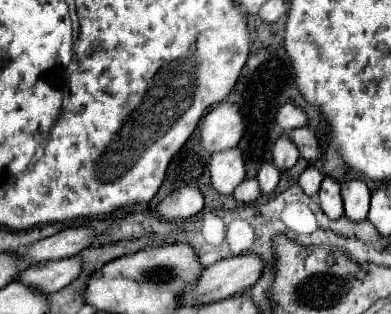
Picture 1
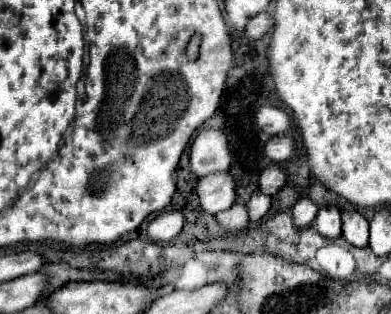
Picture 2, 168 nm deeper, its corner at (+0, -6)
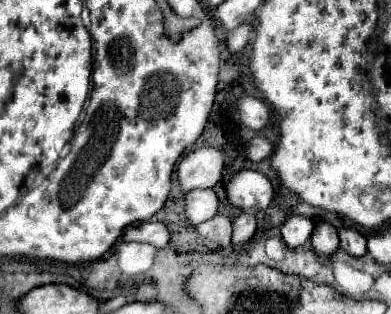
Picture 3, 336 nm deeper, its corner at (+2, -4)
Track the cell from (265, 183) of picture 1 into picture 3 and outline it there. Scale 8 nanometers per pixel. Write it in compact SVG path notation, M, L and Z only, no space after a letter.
M242 212L232 222L232 244L246 246L256 232L256 218L254 212Z

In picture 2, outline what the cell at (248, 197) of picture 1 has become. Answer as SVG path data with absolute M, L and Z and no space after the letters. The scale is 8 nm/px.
M232 204L228 210L216 214L218 224L222 224L226 230L242 230L250 224L250 216L248 216L248 206L244 204Z

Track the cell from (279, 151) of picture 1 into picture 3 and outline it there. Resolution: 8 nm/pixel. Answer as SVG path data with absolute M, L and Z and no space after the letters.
M244 168L232 174L232 178L226 184L228 204L240 210L246 210L246 212L258 212L258 210L268 208L272 202L272 194L274 194L274 188L270 180L256 170Z

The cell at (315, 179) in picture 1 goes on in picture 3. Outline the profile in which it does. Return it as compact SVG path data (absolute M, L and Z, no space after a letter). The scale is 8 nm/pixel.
M292 216L292 218L288 218L284 222L284 226L280 228L282 240L292 250L296 250L300 246L306 246L306 242L312 236L312 230L314 230L312 220L310 218L304 218L304 216Z

